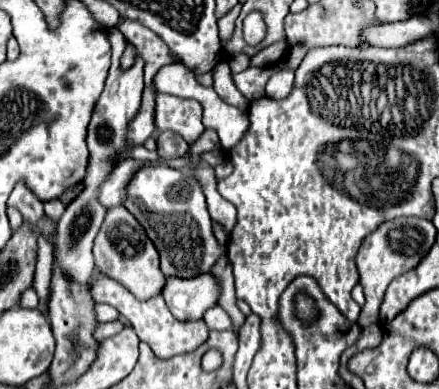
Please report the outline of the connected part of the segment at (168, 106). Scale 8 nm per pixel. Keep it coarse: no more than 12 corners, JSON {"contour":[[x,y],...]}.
{"contour":[[157,93],[157,131],[187,143],[205,131],[197,101]]}

